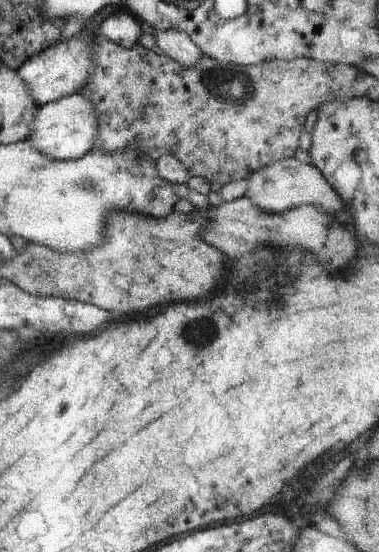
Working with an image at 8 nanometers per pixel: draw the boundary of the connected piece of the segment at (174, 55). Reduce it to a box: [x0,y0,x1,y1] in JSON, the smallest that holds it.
[154,29,203,67]

